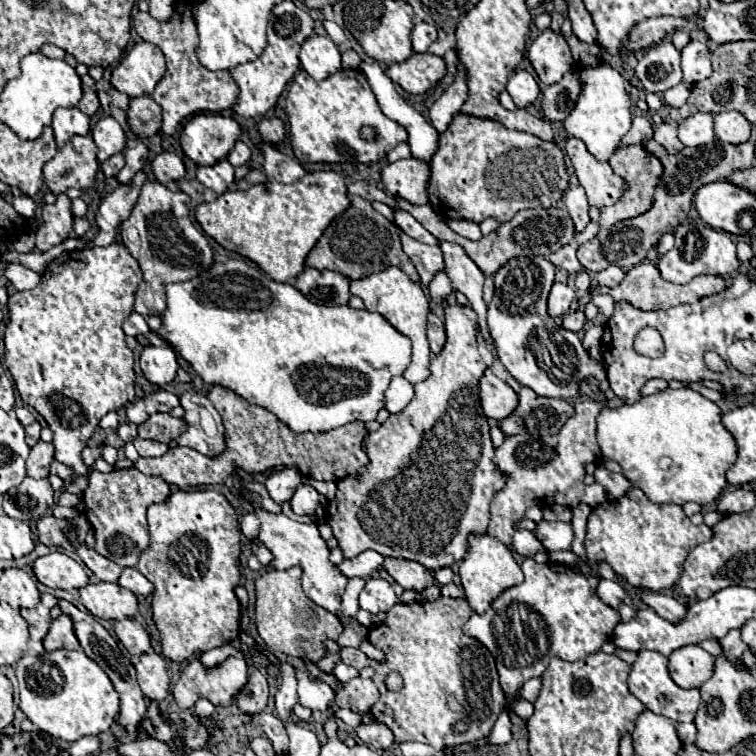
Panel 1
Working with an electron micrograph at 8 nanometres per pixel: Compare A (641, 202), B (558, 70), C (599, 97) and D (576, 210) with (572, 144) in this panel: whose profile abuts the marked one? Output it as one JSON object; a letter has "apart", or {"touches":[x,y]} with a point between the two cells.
{"A":{"touches":[614,171]},"B":"apart","C":{"touches":[586,148]},"D":{"touches":[586,194]}}

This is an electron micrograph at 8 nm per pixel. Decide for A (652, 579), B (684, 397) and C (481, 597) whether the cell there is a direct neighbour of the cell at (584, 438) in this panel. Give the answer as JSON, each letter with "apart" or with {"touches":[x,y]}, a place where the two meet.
{"A":{"touches":[599,503]},"B":{"touches":[596,431]},"C":{"touches":[498,539]}}

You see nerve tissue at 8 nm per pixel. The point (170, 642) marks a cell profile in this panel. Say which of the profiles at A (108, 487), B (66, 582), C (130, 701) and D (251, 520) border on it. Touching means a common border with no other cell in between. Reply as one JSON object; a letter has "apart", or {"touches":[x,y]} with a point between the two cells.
{"A":{"touches":[148,527]},"B":"apart","C":"apart","D":{"touches":[239,526]}}

